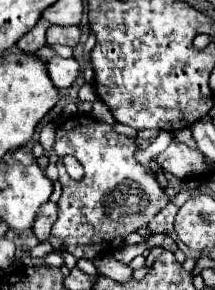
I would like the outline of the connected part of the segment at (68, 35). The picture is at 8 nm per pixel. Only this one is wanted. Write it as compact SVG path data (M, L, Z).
M51 26L47 30L47 44L65 44L75 48L81 40L81 28L79 26Z

